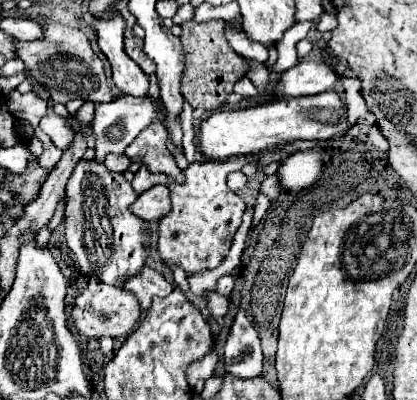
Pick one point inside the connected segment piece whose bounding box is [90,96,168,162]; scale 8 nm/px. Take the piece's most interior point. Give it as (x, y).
(133, 114)

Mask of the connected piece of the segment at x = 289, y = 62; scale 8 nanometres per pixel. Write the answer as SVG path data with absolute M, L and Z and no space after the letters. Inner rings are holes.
M302 22L302 26L292 26L292 28L288 28L282 34L282 38L276 44L276 48L278 48L278 60L276 60L274 66L268 68L270 74L272 74L272 78L276 78L282 72L290 70L298 62L298 58L296 58L296 42L302 40L302 38L306 38L306 34L308 34L310 28L312 28L312 22Z

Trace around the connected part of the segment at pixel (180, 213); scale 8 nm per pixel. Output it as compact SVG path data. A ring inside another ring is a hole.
M297 140L282 148L276 147L256 156L240 156L228 162L192 162L184 170L184 176L186 176L184 184L174 182L168 174L152 174L142 166L132 180L132 186L138 194L158 184L170 188L172 210L170 214L166 214L166 218L158 220L158 254L162 262L170 268L180 266L188 274L216 268L218 264L222 264L222 260L226 258L232 246L232 238L240 226L240 218L246 208L244 200L226 186L226 176L232 171L241 170L250 162L262 171L274 161L281 161L296 151L312 149L319 145L320 141L317 140Z

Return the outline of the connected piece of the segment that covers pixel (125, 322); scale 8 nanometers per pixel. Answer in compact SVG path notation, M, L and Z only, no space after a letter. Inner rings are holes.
M96 278L88 280L88 286L76 296L74 308L72 308L74 326L86 338L102 338L102 336L120 338L120 336L126 336L134 330L138 318L140 318L140 306L138 306L138 300L134 298L134 294L130 294L130 290L98 282Z

